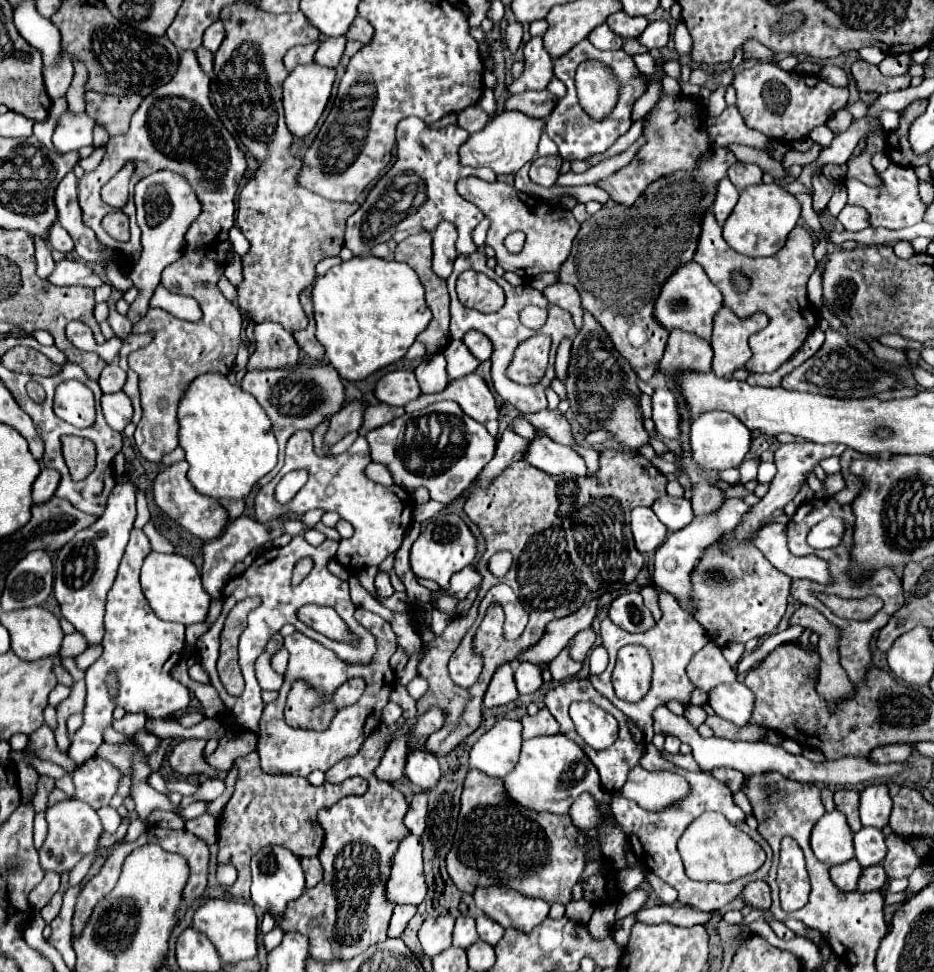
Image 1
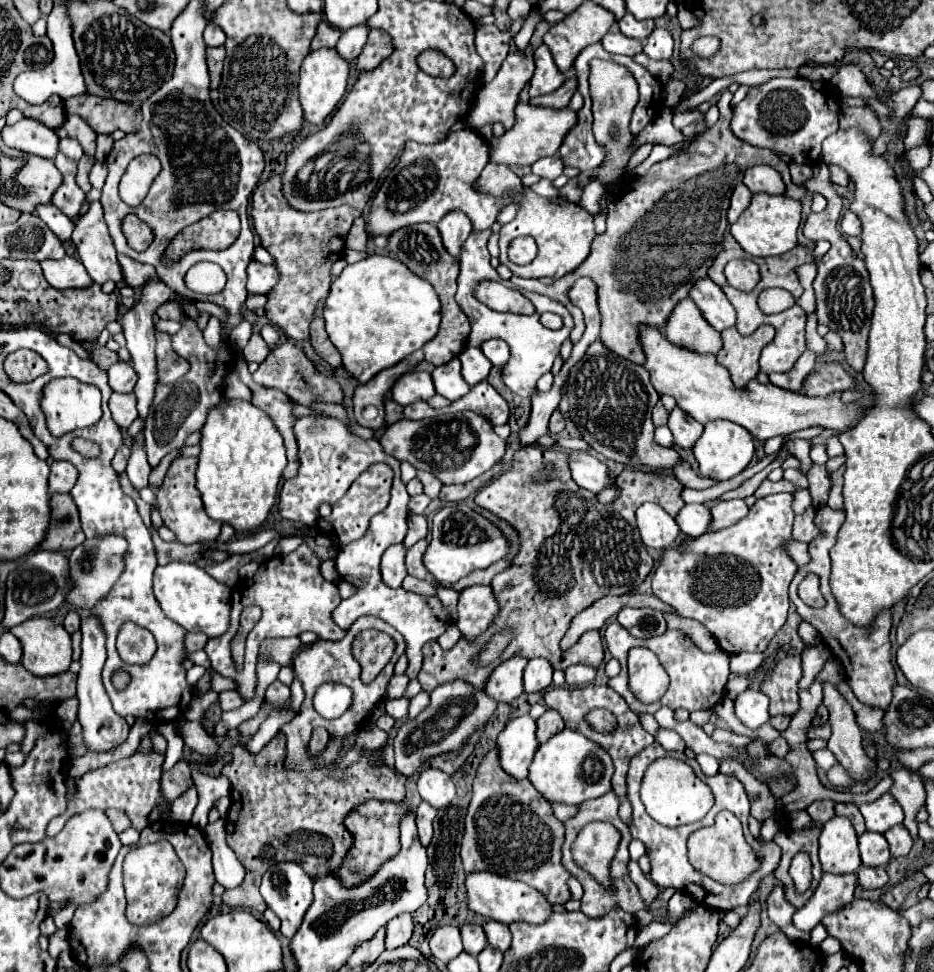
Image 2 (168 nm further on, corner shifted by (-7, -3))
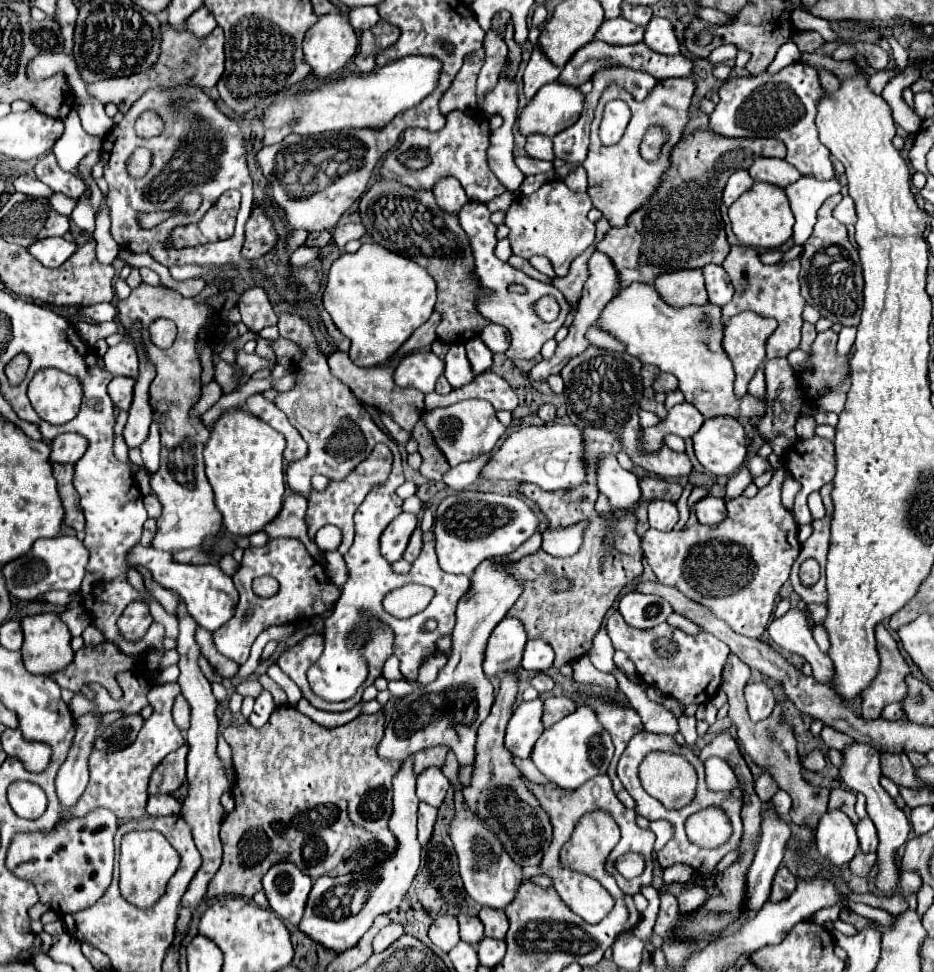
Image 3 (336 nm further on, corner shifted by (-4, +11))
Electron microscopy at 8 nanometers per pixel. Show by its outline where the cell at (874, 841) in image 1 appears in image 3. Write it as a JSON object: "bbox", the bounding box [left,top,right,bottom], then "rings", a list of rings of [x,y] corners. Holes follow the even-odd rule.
{"bbox":[857,818,877,852],"rings":[[[863,818],[857,824],[857,836],[859,836],[861,852],[875,852],[877,850],[877,830],[875,830],[871,818]]]}

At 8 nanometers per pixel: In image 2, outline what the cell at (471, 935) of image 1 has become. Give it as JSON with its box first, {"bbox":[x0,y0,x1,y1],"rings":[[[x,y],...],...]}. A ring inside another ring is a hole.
{"bbox":[462,924,486,956],"rings":[[[464,924],[462,928],[462,942],[464,942],[464,950],[472,956],[478,956],[482,952],[482,948],[486,946],[486,934],[484,928],[480,924]]]}

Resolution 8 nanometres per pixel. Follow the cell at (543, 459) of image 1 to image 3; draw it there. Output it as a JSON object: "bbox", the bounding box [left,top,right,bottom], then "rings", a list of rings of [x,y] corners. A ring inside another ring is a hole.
{"bbox":[597,456,641,510],"rings":[[[603,456],[597,470],[599,492],[605,494],[615,510],[635,510],[641,500],[639,478],[621,468],[615,456]]]}

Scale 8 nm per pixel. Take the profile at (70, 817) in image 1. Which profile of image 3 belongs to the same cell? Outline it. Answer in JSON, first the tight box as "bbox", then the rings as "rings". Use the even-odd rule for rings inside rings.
{"bbox":[7,810,117,914],"rings":[[[93,810],[85,818],[71,818],[71,822],[67,822],[61,828],[53,828],[51,832],[17,834],[7,852],[7,868],[15,876],[27,878],[35,884],[41,898],[39,902],[49,904],[51,910],[55,910],[57,914],[75,914],[97,902],[111,884],[115,830],[117,830],[117,818],[115,814],[111,814],[111,810]]]}

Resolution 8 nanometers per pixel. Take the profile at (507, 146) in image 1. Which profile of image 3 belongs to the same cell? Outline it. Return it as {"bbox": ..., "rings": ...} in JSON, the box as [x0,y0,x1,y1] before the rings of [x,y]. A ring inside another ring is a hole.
{"bbox":[519,82,585,138],"rings":[[[551,82],[547,86],[543,86],[539,90],[539,94],[535,94],[535,98],[527,104],[527,108],[521,114],[521,120],[519,120],[521,134],[529,136],[529,134],[539,132],[539,134],[553,138],[555,134],[559,134],[561,130],[569,128],[571,124],[575,124],[579,120],[581,110],[583,110],[583,100],[585,100],[585,94],[579,88],[559,84],[559,82]]]}

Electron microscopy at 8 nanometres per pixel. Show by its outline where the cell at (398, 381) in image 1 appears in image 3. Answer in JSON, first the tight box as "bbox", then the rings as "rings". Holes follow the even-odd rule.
{"bbox":[395,352,443,394],"rings":[[[411,352],[399,360],[395,384],[401,388],[417,388],[423,394],[435,390],[437,378],[443,374],[443,360],[433,352]]]}

